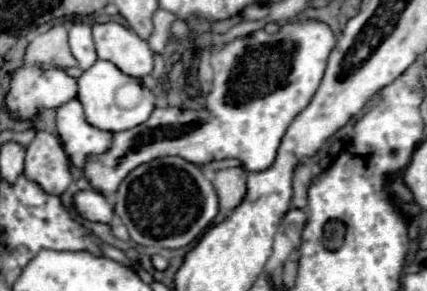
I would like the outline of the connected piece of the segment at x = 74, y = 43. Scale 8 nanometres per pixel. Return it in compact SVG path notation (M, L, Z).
M75 23L69 29L69 45L71 45L71 51L73 51L75 59L79 61L81 69L89 69L97 61L93 37L91 37L91 25Z

